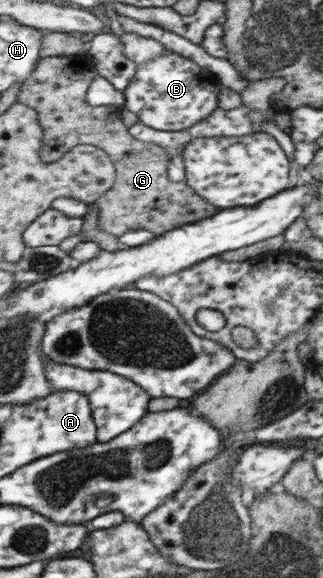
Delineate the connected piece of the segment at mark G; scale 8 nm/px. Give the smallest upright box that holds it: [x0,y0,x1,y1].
[16,54,219,237]

